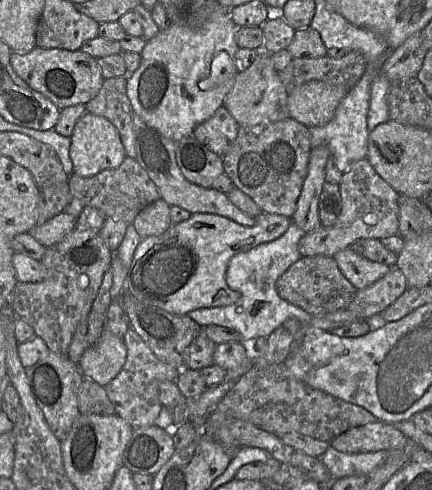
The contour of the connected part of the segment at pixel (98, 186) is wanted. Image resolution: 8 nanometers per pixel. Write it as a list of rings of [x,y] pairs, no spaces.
[[[128,156],[115,169],[106,169],[91,177],[80,177],[72,173],[67,182],[71,195],[79,199],[83,206],[96,208],[105,218],[122,220],[128,225],[133,224],[141,210],[161,198],[157,186],[147,172],[135,159]]]

